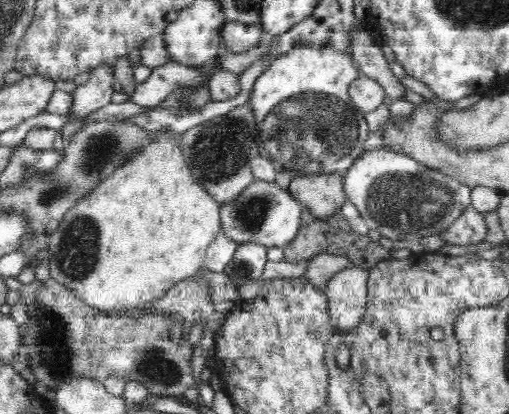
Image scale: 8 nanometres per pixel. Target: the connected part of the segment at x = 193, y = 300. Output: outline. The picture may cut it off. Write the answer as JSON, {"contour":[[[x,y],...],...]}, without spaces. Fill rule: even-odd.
{"contour":[[[200,269],[197,274],[181,280],[181,282],[173,285],[160,299],[157,299],[152,307],[147,307],[148,312],[143,312],[142,314],[151,314],[153,312],[167,312],[167,313],[179,313],[184,318],[184,324],[189,325],[205,325],[209,316],[215,312],[213,307],[213,302],[210,299],[210,288],[206,285],[206,282],[202,280],[202,269]]]}

